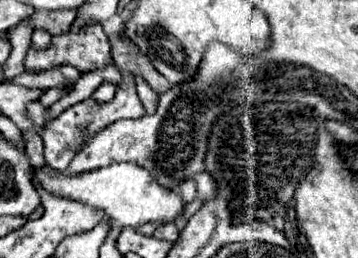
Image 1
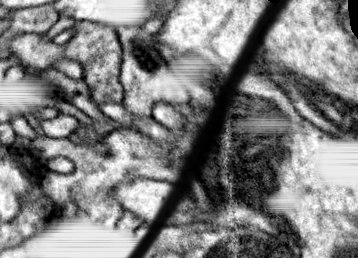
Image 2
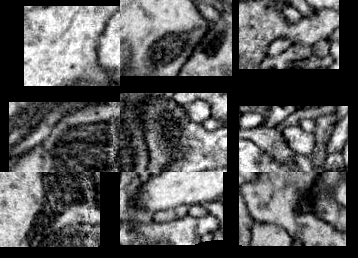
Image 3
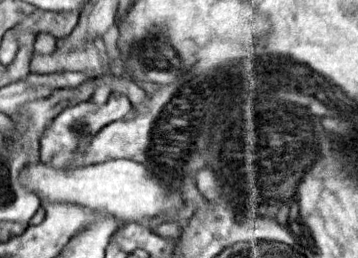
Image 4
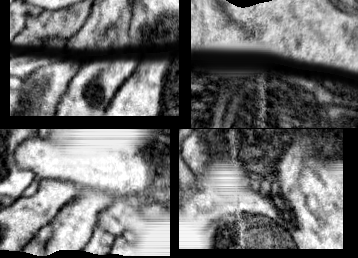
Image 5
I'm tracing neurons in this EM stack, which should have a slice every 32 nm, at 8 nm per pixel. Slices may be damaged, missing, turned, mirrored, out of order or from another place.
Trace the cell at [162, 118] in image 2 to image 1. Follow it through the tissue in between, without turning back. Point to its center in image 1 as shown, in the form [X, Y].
[146, 93]

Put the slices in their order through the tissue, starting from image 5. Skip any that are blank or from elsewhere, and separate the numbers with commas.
5, 4, 1, 3, 2

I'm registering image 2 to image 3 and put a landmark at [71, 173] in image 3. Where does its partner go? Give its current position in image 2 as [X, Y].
[243, 173]

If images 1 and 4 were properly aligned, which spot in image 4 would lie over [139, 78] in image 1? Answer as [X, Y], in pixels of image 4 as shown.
[133, 88]

